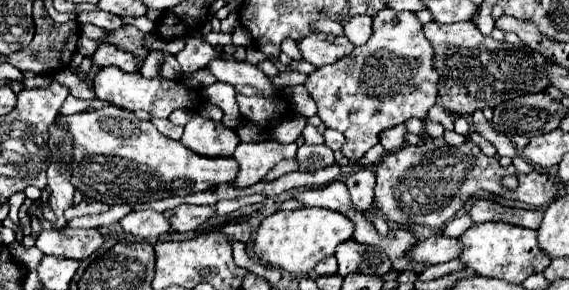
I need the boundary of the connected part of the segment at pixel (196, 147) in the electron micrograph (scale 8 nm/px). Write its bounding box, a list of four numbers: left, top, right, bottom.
[180,113,240,157]

